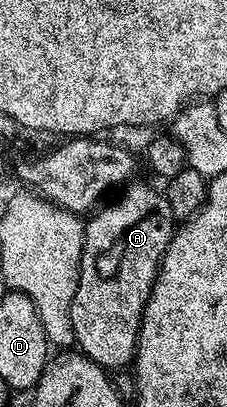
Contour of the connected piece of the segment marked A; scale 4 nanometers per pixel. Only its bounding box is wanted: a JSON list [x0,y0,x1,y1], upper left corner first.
[70,183,176,370]

